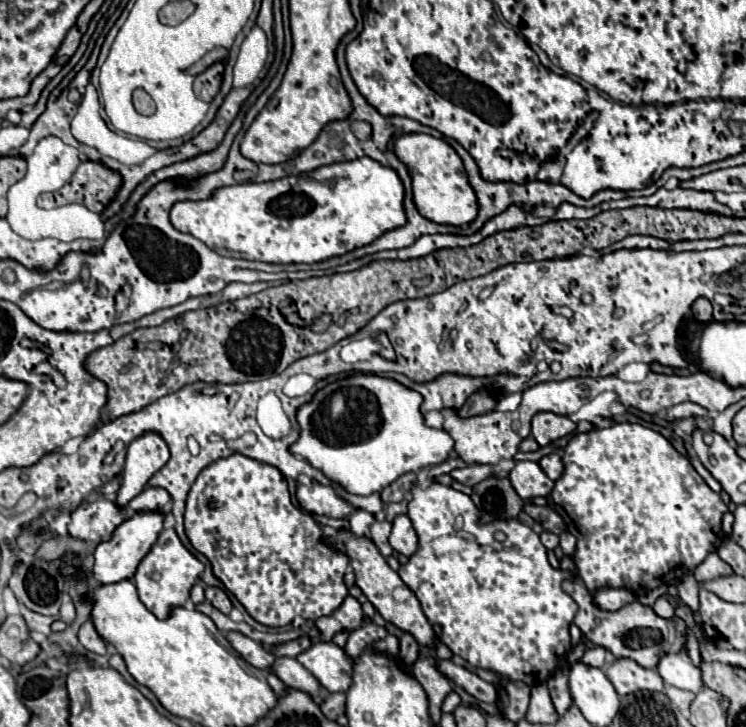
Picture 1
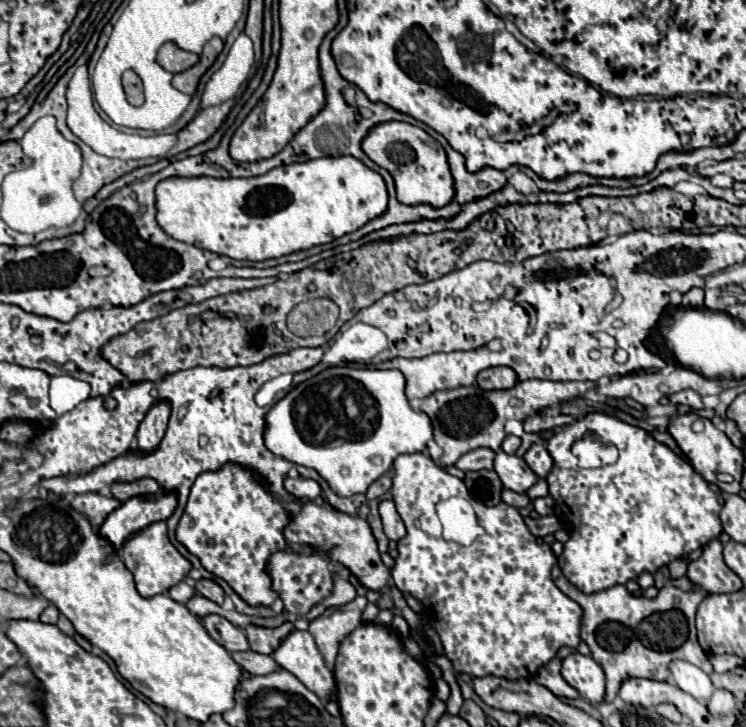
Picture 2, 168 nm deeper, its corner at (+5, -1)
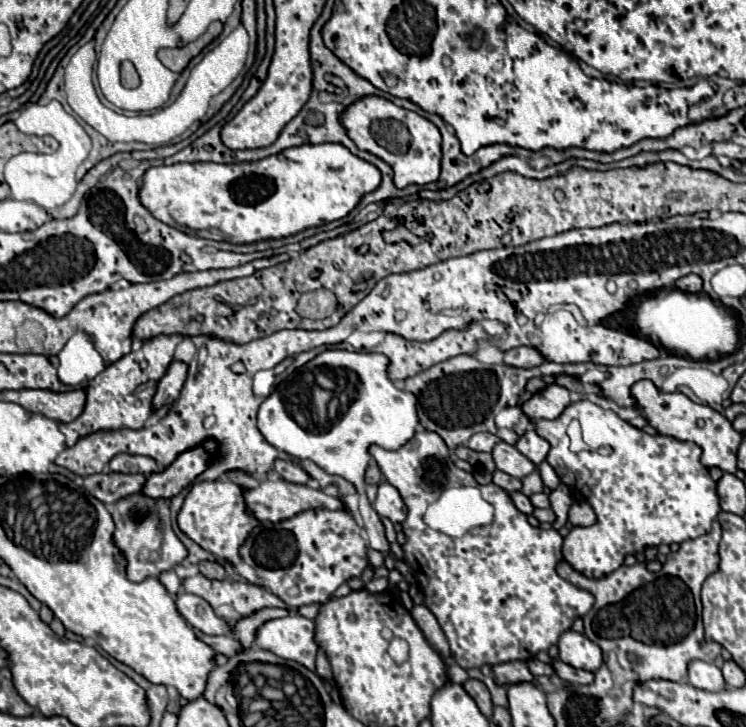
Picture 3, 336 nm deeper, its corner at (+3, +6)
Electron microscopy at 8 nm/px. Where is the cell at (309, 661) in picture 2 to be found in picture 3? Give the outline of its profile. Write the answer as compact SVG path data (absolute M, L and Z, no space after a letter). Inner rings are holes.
M288 615L282 619L264 621L256 629L254 645L282 659L292 659L314 671L318 647L314 643L314 621L302 615Z

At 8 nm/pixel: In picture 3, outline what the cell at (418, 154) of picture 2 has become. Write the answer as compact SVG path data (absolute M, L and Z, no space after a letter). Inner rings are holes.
M364 95L362 99L350 103L346 111L342 111L340 123L346 129L348 137L358 145L358 149L380 157L392 167L396 187L402 189L410 183L426 185L438 179L440 159L442 159L442 151L440 151L442 139L438 127L426 117L408 111L404 107L398 107L384 97Z

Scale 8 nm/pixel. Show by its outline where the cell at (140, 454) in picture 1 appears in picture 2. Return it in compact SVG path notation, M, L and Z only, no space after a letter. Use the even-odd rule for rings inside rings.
M158 402L140 422L140 428L136 432L140 454L150 454L152 450L156 450L160 446L164 432L166 432L168 416L170 416L170 406L166 402Z

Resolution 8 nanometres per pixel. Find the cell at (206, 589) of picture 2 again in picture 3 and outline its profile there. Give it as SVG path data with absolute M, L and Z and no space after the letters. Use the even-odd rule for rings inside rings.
M202 561L202 563L198 565L198 569L200 569L202 575L206 575L206 577L210 577L210 579L224 579L224 577L226 577L224 567L222 567L220 563L216 563L216 561Z

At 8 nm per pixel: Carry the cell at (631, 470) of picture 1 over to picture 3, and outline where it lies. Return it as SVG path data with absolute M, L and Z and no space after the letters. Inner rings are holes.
M576 401L570 403L556 419L538 419L534 421L536 433L544 437L550 443L550 451L546 461L554 467L560 481L566 483L572 491L576 491L582 499L586 499L596 515L598 523L592 527L574 527L564 537L564 559L586 577L604 577L612 571L616 571L626 555L640 553L646 545L658 547L660 543L682 543L688 539L696 539L710 531L712 521L720 513L716 483L710 477L708 469L700 463L702 449L696 443L678 441L668 435L648 435L636 427L632 427L628 421L622 421L614 411L602 409L600 405L592 401ZM572 419L578 419L582 425L584 439L590 439L590 447L612 447L610 455L598 455L596 451L582 451L572 453L568 447L568 435L566 427Z

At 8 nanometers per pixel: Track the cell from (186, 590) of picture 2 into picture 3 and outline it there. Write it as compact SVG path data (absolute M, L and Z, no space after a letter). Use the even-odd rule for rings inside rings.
M164 571L162 575L158 575L158 581L166 587L166 591L170 595L176 595L180 589L182 589L182 581L176 577L174 571Z

